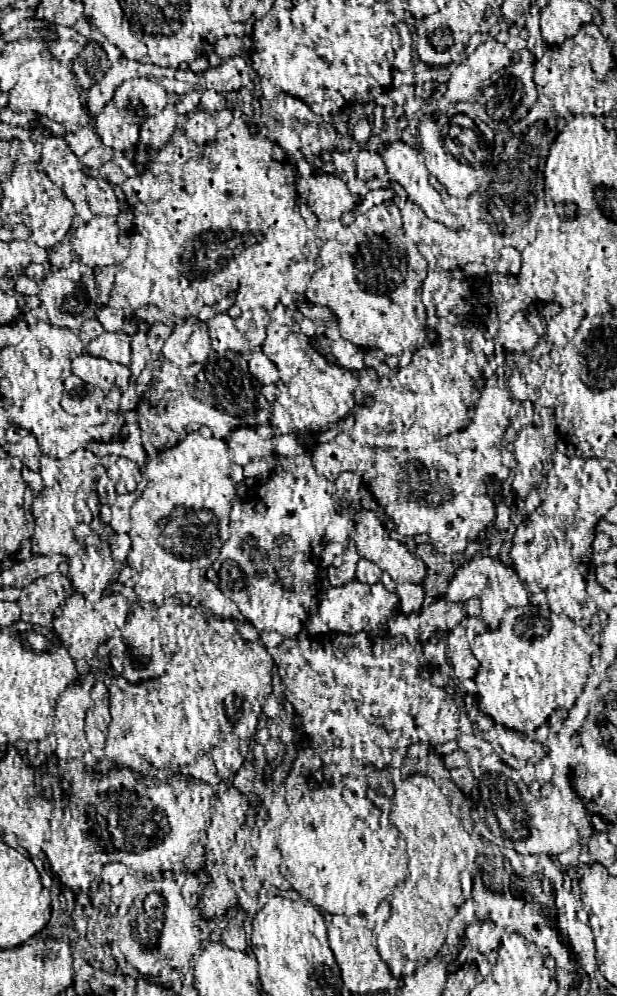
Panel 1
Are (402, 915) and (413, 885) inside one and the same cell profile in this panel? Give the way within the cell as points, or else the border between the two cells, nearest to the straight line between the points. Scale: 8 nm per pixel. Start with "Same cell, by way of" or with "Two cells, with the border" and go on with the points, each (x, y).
Same cell, by way of (407, 899)

